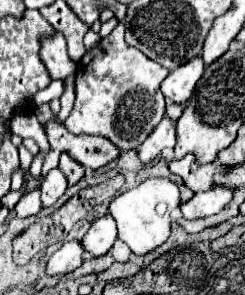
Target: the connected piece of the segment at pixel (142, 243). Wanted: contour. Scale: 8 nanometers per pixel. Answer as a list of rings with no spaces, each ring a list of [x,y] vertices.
[[[150,177],[138,187],[114,197],[108,205],[108,215],[114,217],[118,239],[130,247],[134,255],[146,255],[160,247],[170,235],[170,213],[180,207],[178,185],[164,177]]]

